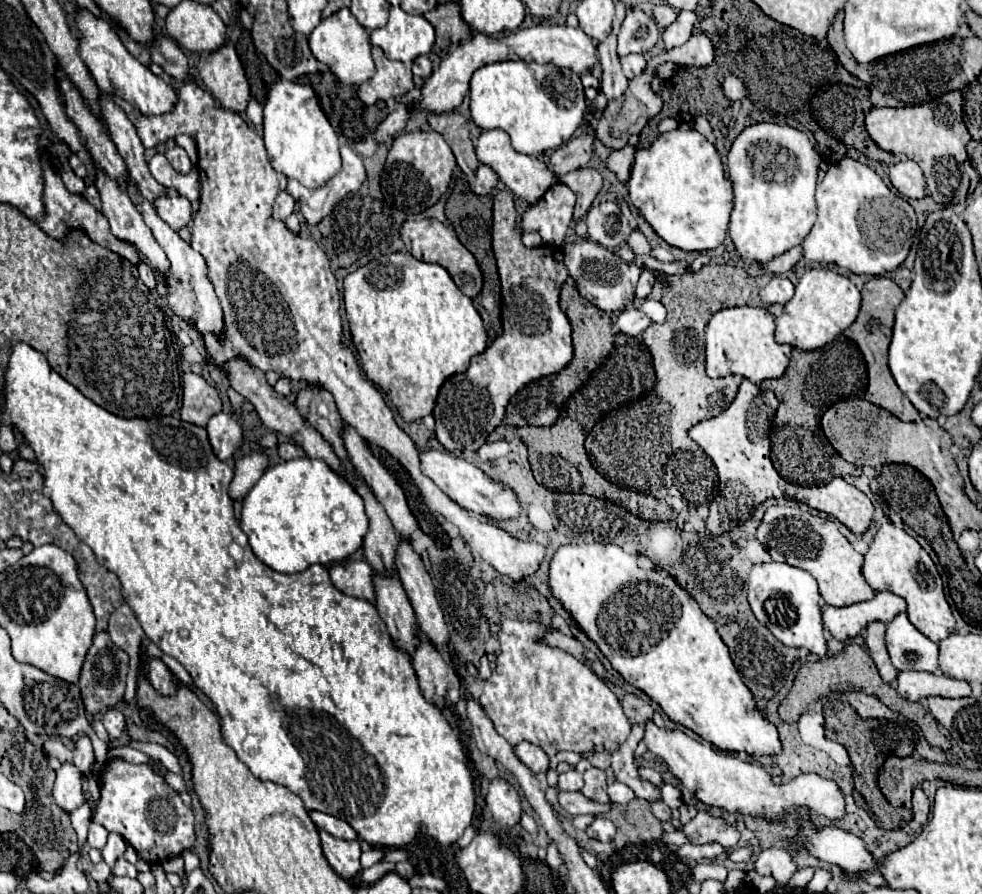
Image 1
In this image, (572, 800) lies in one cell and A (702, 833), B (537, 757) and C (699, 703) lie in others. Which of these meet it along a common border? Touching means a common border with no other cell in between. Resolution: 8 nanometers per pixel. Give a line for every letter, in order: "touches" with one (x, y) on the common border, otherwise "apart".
A: apart
B: apart
C: apart

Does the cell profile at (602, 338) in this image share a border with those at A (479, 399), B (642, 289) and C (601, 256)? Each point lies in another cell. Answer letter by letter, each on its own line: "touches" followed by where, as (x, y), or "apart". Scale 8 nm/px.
A: touches (560, 369)
B: apart
C: touches (593, 304)

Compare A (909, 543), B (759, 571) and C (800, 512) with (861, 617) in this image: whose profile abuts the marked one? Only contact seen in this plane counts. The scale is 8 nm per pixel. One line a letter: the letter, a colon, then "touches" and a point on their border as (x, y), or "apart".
A: touches (895, 595)
B: touches (822, 617)
C: touches (851, 604)

